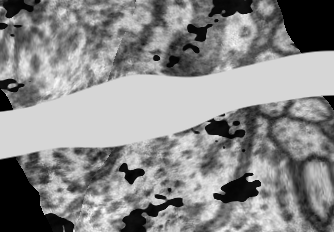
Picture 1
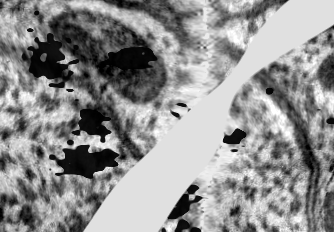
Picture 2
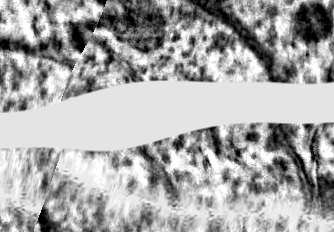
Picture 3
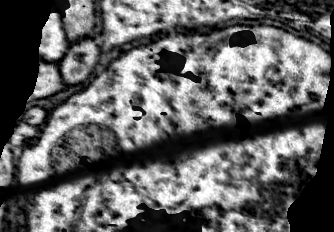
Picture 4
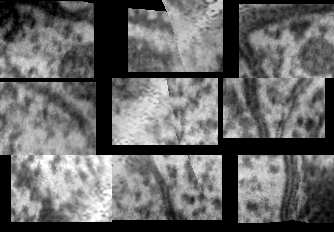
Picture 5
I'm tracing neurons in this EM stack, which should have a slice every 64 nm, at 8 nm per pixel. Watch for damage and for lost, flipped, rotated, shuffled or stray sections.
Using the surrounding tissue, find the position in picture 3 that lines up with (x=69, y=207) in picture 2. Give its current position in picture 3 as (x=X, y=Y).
(x=98, y=222)

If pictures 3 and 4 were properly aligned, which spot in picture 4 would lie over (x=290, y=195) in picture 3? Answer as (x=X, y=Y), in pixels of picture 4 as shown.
(x=271, y=45)

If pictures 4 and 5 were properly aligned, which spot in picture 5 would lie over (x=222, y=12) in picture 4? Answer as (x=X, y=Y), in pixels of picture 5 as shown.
(x=269, y=116)

